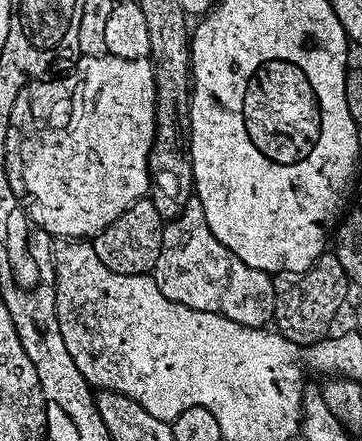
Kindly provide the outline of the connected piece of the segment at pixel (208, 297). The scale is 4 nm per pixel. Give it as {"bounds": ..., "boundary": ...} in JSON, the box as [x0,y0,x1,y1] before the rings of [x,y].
{"bounds":[153,195,275,329],"boundary":[[[192,195],[185,203],[183,210],[170,218],[163,226],[163,242],[159,258],[153,270],[153,276],[161,295],[178,305],[184,305],[197,311],[220,313],[222,317],[233,319],[245,327],[261,329],[272,324],[275,316],[275,285],[272,274],[249,267],[233,251],[229,251],[216,239],[213,231],[209,231],[209,223],[205,219],[205,211],[201,207],[201,199]]]}

